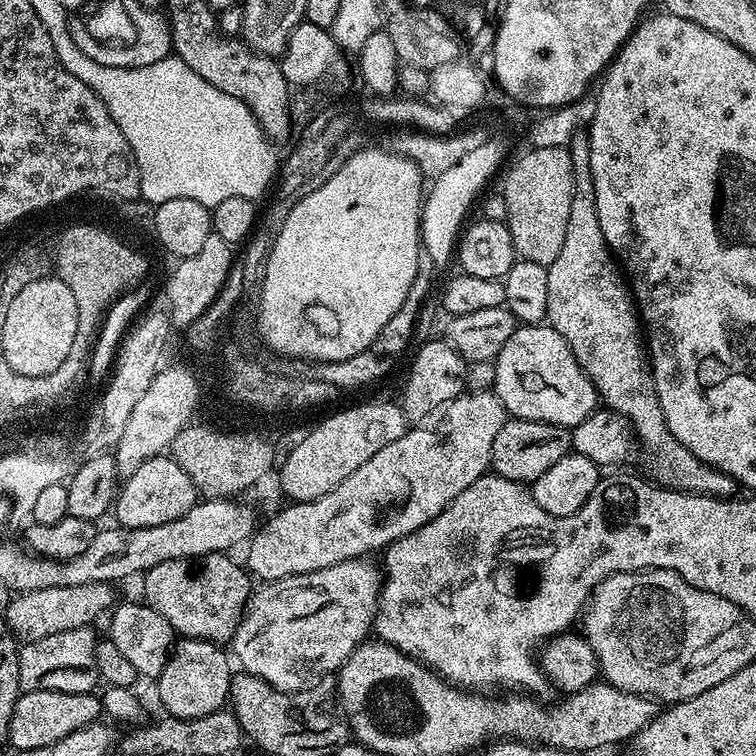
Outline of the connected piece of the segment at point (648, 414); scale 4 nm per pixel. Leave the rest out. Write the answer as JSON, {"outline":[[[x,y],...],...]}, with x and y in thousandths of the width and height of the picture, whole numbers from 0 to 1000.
{"outline":[[[765,177],[754,192],[757,204],[757,266],[754,290],[749,294],[749,315],[743,315],[743,331],[733,347],[724,351],[728,380],[722,389],[724,427],[743,447],[759,468],[770,489],[788,512],[790,525],[806,545],[816,545],[823,554],[836,562],[840,581],[857,597],[857,624],[866,639],[876,646],[889,646],[894,651],[917,651],[921,656],[943,656],[951,661],[966,661],[980,655],[979,640],[966,627],[955,627],[947,619],[933,616],[913,595],[907,595],[886,574],[881,563],[876,537],[870,532],[868,512],[862,504],[860,472],[854,464],[854,450],[849,443],[849,425],[837,398],[835,385],[823,364],[823,356],[804,328],[802,315],[796,315],[796,299],[791,299],[791,272],[786,267],[786,246],[780,230],[780,193],[776,179]]]}

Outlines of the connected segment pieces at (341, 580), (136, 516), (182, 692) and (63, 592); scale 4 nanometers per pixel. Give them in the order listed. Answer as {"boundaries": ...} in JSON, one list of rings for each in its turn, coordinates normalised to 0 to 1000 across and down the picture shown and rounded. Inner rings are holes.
{"boundaries":[[[[478,738],[475,741],[447,743],[447,749],[431,749],[431,754],[415,754],[410,759],[394,759],[393,762],[362,767],[340,776],[329,792],[327,804],[323,806],[323,816],[317,820],[315,833],[308,839],[304,848],[306,866],[310,869],[311,877],[312,873],[317,877],[316,888],[331,894],[347,897],[360,910],[382,918],[401,918],[407,911],[419,909],[425,903],[423,898],[427,894],[434,894],[438,889],[439,893],[448,890],[451,881],[466,868],[467,860],[475,852],[488,845],[489,837],[493,835],[492,824],[497,816],[497,803],[500,802],[500,791],[503,790],[505,757],[499,747],[496,751],[489,742],[491,739]]],[[[226,602],[205,603],[177,627],[172,627],[157,642],[156,655],[151,663],[152,692],[161,698],[197,698],[214,696],[214,690],[230,690],[230,685],[241,685],[246,675],[251,675],[262,665],[262,652],[251,630],[235,616],[235,611]]],[[[234,845],[214,892],[204,905],[212,919],[212,931],[218,937],[216,940],[237,952],[255,952],[292,940],[302,931],[302,914],[310,893],[308,885],[302,885],[302,873],[304,878],[303,864],[292,853],[280,852],[276,847]]],[[[115,772],[66,775],[17,787],[11,796],[9,835],[22,848],[38,852],[50,844],[66,844],[66,839],[82,839],[82,833],[103,833],[126,827],[126,820],[155,798],[153,780],[147,772]]]]}

